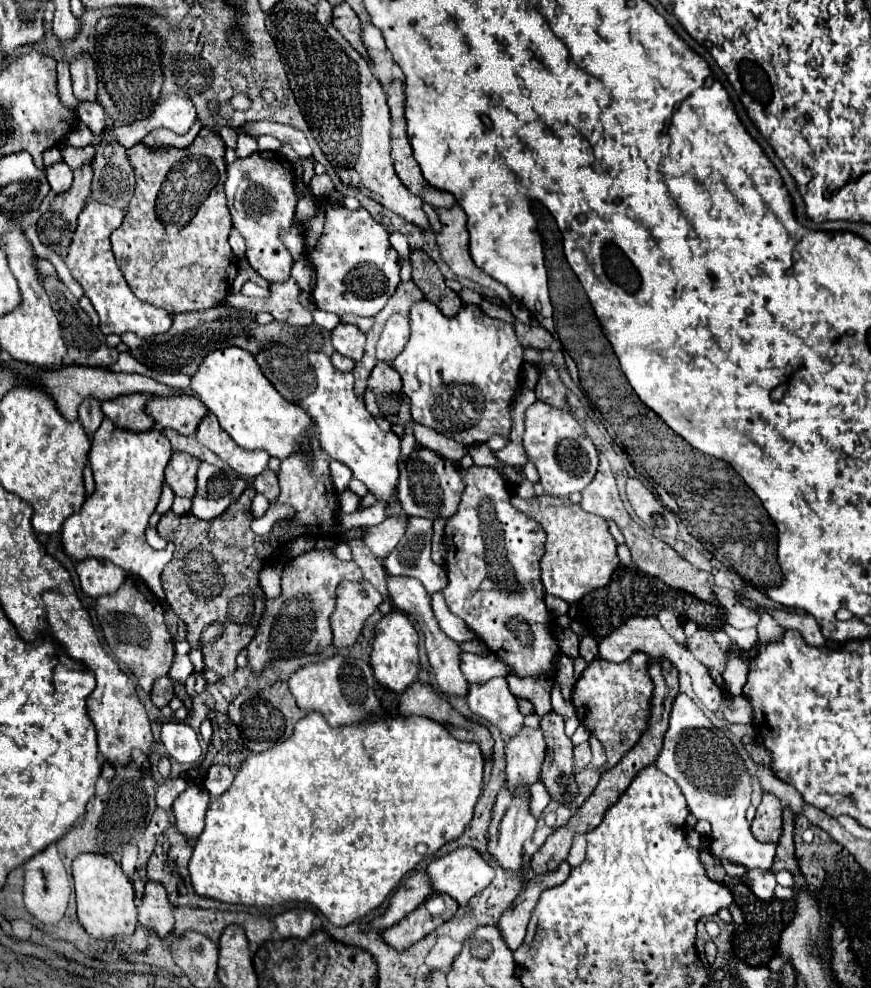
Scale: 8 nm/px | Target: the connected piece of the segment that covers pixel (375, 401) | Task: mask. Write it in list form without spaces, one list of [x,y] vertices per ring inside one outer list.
[[[378,362],[368,378],[368,388],[364,392],[366,408],[376,418],[386,418],[390,424],[404,426],[410,422],[408,396],[402,392],[402,380],[392,366]]]

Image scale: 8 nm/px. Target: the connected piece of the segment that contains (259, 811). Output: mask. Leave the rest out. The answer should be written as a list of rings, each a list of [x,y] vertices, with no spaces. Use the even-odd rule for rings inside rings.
[[[308,712],[294,728],[292,736],[274,748],[248,756],[232,786],[214,802],[210,802],[206,812],[206,826],[194,844],[194,854],[190,858],[190,876],[196,894],[208,896],[226,904],[246,904],[246,906],[276,906],[276,904],[308,904],[320,910],[332,924],[348,926],[358,918],[364,918],[388,898],[388,894],[400,884],[402,876],[414,870],[426,856],[438,852],[444,844],[460,836],[468,822],[472,820],[474,806],[482,794],[484,756],[474,742],[456,740],[444,726],[426,716],[372,716],[360,724],[332,728],[320,712]]]

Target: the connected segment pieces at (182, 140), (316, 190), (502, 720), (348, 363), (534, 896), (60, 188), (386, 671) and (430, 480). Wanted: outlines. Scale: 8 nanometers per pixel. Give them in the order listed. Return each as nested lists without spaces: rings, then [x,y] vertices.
[[[196,120],[194,126],[192,126],[186,134],[176,134],[176,132],[172,132],[172,130],[166,130],[166,128],[158,128],[158,130],[152,130],[148,136],[145,136],[142,142],[148,144],[148,146],[154,146],[154,148],[162,148],[162,146],[186,148],[186,146],[192,144],[192,140],[196,138],[200,126],[202,126],[202,122]]]
[[[327,174],[315,175],[309,183],[309,188],[316,198],[322,198],[335,190],[334,183]]]
[[[492,678],[486,684],[470,684],[466,694],[470,710],[498,726],[500,732],[510,738],[524,726],[524,716],[518,710],[516,696],[510,692],[506,678]]]
[[[338,352],[332,354],[332,364],[334,364],[340,372],[352,372],[352,368],[354,368],[354,362],[352,362],[350,358],[344,358],[344,356],[338,354]]]
[[[562,862],[552,872],[530,874],[520,896],[514,900],[514,904],[508,908],[508,912],[504,912],[504,916],[498,922],[498,928],[502,930],[506,944],[510,944],[510,950],[516,950],[522,944],[526,936],[526,926],[530,922],[530,914],[536,906],[540,892],[556,884],[562,884],[568,878],[568,874],[570,874],[570,866],[566,862]]]
[[[64,160],[48,166],[46,168],[46,176],[48,176],[48,182],[50,182],[54,194],[64,192],[72,184],[72,170]]]
[[[392,610],[390,614],[386,614],[376,624],[376,638],[372,644],[370,664],[374,668],[376,680],[394,692],[402,692],[404,688],[408,688],[408,684],[412,684],[416,680],[416,676],[420,672],[420,666],[418,666],[418,634],[416,634],[414,626],[410,624],[410,620],[404,612]]]
[[[416,444],[412,454],[400,464],[400,482],[398,482],[398,498],[408,516],[424,516],[424,518],[450,518],[460,502],[464,492],[464,480],[456,468],[456,464],[438,452]]]

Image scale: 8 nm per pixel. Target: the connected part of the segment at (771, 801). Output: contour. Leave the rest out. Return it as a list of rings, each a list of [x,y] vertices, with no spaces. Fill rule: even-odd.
[[[764,796],[760,806],[756,808],[756,816],[752,820],[752,834],[760,842],[778,842],[782,834],[782,810],[780,800],[774,796]]]

